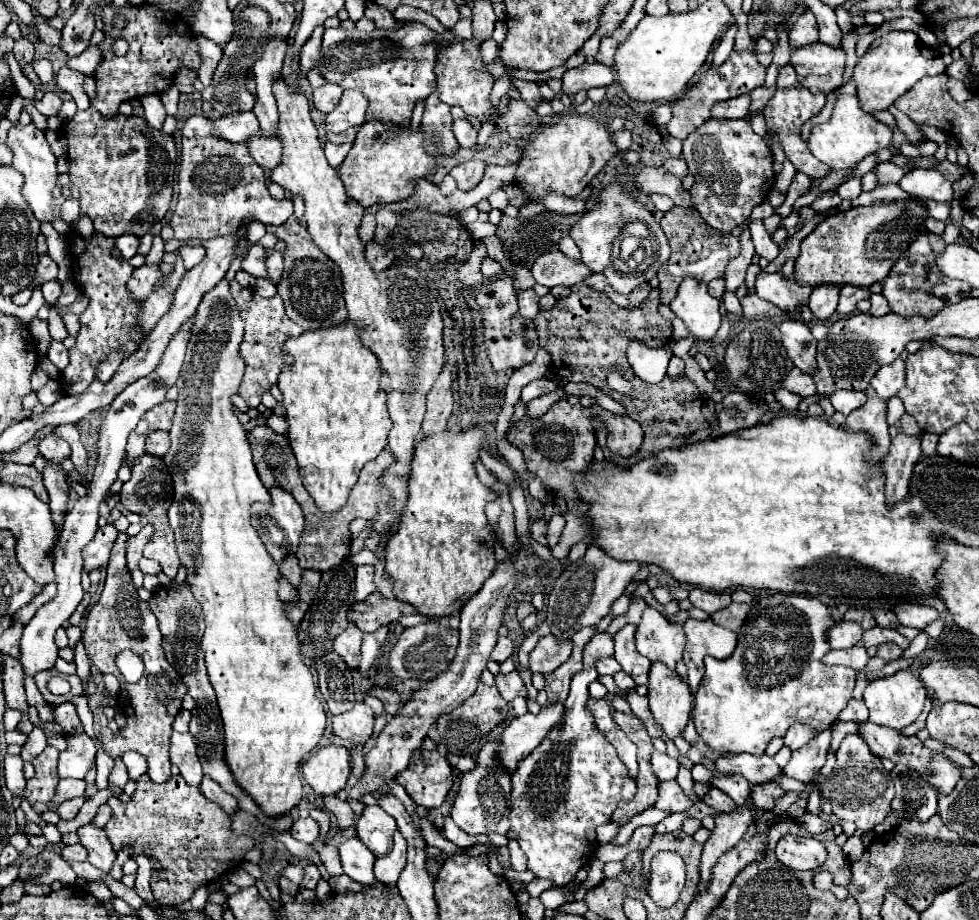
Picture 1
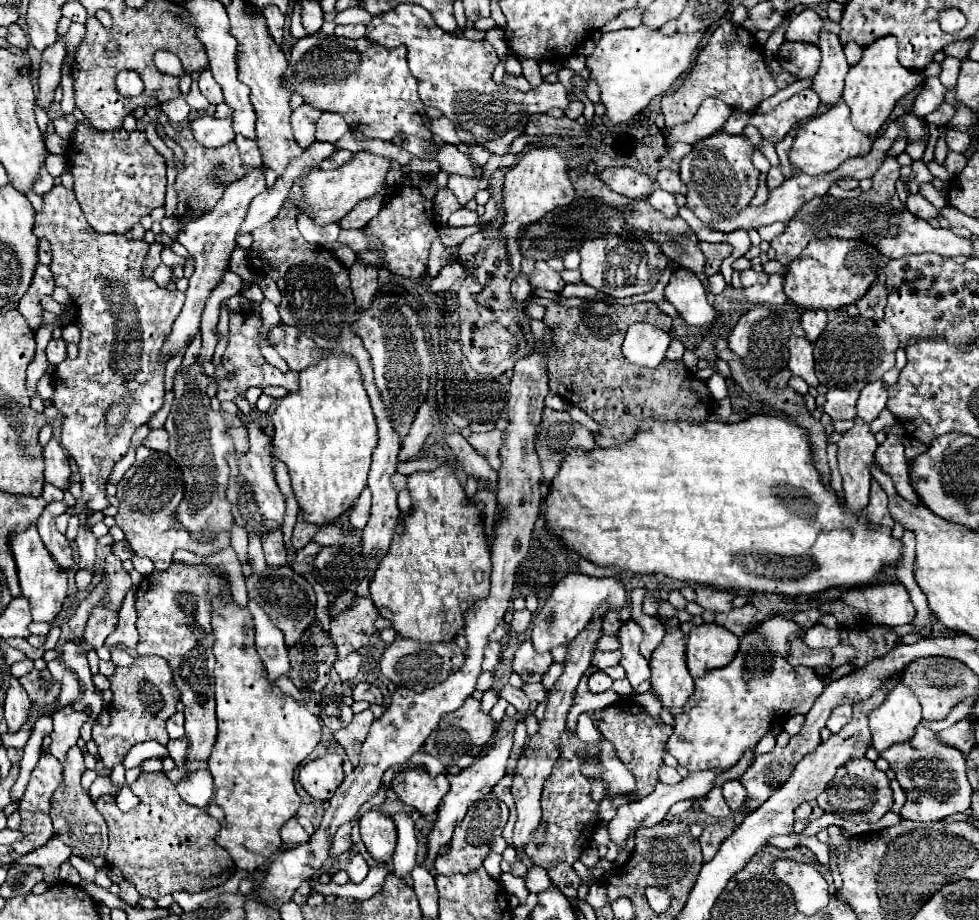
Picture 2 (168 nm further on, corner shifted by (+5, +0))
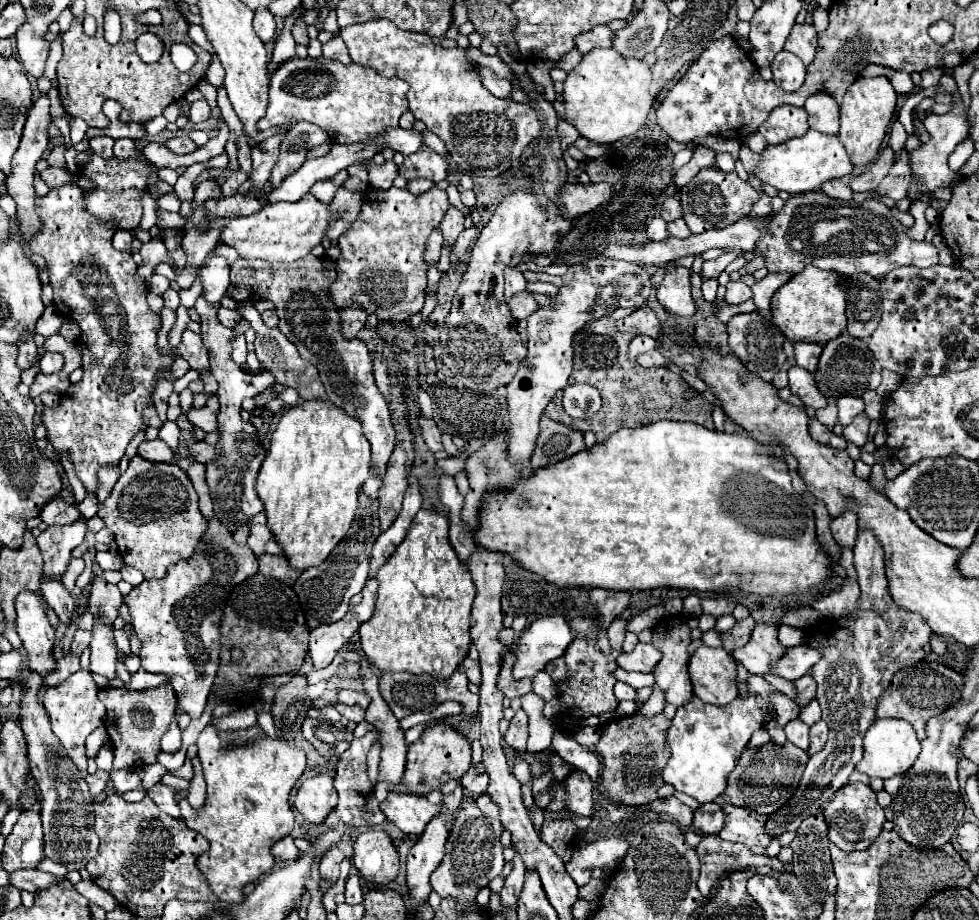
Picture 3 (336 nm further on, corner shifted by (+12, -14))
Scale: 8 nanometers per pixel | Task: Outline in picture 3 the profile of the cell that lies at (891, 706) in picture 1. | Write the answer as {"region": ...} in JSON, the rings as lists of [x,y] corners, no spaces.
{"region":[[[880,718],[864,734],[864,758],[856,764],[856,770],[868,774],[870,778],[890,778],[894,774],[906,772],[920,754],[920,742],[910,722],[896,718]]]}

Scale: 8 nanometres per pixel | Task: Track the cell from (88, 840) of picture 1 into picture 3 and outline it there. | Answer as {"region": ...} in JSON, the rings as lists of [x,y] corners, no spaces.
{"region":[[[24,672],[22,682],[28,688],[28,692],[22,698],[20,708],[20,726],[24,730],[24,738],[28,744],[28,762],[30,762],[30,774],[36,778],[40,788],[40,800],[42,800],[42,826],[44,826],[44,854],[64,864],[68,870],[82,870],[90,860],[98,854],[100,838],[92,826],[94,822],[94,800],[88,792],[88,786],[76,768],[76,764],[64,754],[60,748],[58,738],[50,730],[50,718],[44,710],[42,702],[36,698],[38,688],[42,686],[42,676],[36,672]]]}

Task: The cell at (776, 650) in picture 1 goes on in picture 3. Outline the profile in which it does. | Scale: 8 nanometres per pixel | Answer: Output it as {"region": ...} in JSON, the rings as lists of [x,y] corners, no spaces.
{"region":[[[750,674],[750,678],[746,680],[746,688],[748,688],[746,698],[738,694],[736,700],[726,706],[706,704],[700,698],[692,696],[686,706],[680,706],[676,710],[676,716],[668,728],[666,748],[670,750],[672,756],[666,768],[662,770],[662,778],[664,782],[672,784],[678,792],[696,798],[700,804],[714,802],[724,792],[728,774],[734,770],[752,732],[764,728],[764,720],[770,712],[760,708],[756,698],[760,696],[772,708],[770,694],[778,692],[760,674]]]}

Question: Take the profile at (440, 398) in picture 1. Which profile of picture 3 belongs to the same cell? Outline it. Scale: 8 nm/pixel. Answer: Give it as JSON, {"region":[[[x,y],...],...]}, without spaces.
{"region":[[[396,442],[396,448],[392,452],[392,458],[388,462],[388,472],[382,480],[380,486],[380,526],[386,530],[396,516],[402,510],[402,496],[408,488],[408,478],[406,478],[406,450],[402,448],[400,442]]]}

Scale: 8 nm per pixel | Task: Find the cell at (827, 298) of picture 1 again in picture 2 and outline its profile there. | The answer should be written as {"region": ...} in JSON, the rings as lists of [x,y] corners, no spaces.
{"region":[[[803,312],[801,314],[801,326],[805,330],[805,338],[813,344],[821,336],[821,332],[827,326],[827,314],[825,312]]]}

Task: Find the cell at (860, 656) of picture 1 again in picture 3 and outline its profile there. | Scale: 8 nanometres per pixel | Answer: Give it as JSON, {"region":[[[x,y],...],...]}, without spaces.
{"region":[[[758,624],[753,630],[750,642],[740,650],[732,652],[734,660],[742,662],[744,668],[754,674],[768,674],[770,664],[784,654],[786,648],[778,642],[776,626],[768,626],[768,624]]]}

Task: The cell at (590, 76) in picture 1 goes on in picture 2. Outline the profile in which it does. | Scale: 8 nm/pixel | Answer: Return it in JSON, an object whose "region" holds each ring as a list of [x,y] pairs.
{"region":[[[399,4],[385,14],[373,16],[367,24],[365,38],[379,42],[381,46],[405,44],[411,74],[419,82],[417,90],[421,102],[441,110],[443,116],[453,122],[459,142],[483,146],[491,154],[507,154],[511,142],[523,134],[523,126],[529,122],[531,114],[545,114],[549,108],[565,110],[569,106],[567,90],[561,82],[541,82],[529,92],[493,82],[495,60],[499,60],[495,48],[487,40],[473,42],[457,32],[443,32],[421,6]]]}

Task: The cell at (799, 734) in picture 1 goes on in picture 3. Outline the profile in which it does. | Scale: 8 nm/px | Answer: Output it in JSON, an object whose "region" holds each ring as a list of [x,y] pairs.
{"region":[[[796,718],[796,720],[788,722],[786,728],[784,728],[784,732],[786,732],[786,736],[788,736],[788,740],[790,740],[792,744],[796,744],[796,746],[802,748],[802,750],[808,750],[808,744],[810,744],[808,726],[806,726],[802,720]]]}

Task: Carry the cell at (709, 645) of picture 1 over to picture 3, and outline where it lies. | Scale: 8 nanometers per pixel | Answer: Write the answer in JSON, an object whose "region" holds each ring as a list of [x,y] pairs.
{"region":[[[700,646],[690,656],[688,674],[694,694],[702,698],[702,702],[724,706],[738,696],[736,662],[724,648]]]}

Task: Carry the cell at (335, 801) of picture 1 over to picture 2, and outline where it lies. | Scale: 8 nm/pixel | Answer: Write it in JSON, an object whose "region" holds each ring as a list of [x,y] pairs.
{"region":[[[343,824],[339,828],[339,832],[335,834],[335,840],[333,840],[333,846],[331,846],[331,856],[339,856],[343,854],[347,848],[351,848],[351,824]]]}

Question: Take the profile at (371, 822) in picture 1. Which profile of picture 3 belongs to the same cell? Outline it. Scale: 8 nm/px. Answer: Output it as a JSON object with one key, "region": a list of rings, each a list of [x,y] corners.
{"region":[[[370,828],[354,842],[354,866],[372,884],[386,884],[398,874],[398,854],[386,832]]]}

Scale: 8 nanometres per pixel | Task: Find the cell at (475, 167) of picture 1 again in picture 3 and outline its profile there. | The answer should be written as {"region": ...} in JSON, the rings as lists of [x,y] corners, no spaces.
{"region":[[[450,206],[444,220],[440,222],[440,228],[444,234],[444,244],[454,244],[458,234],[464,230],[464,214],[456,206]]]}

